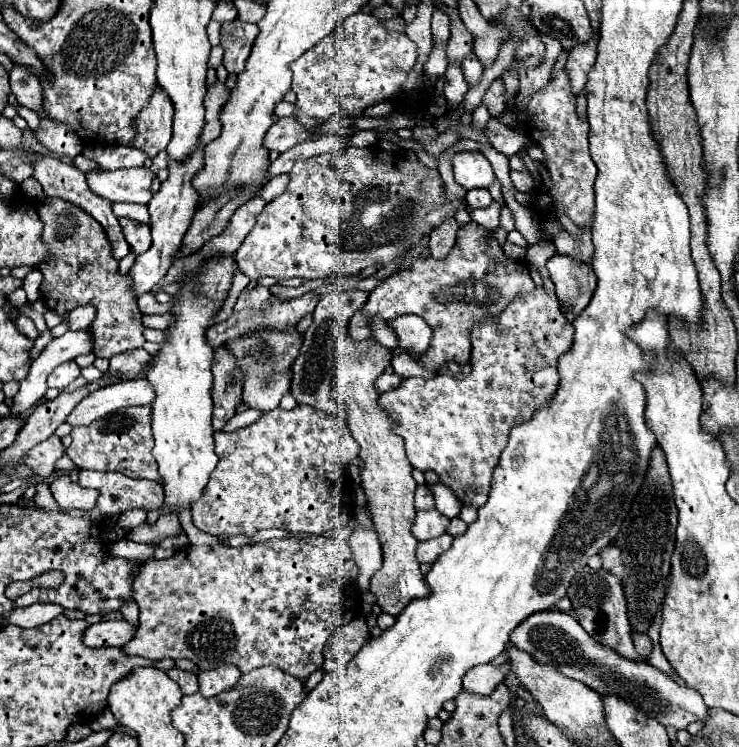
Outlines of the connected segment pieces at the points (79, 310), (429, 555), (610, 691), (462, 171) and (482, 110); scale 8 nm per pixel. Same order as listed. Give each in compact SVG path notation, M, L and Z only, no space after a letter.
M90 305L76 307L76 309L68 315L68 327L70 327L72 331L76 331L76 329L88 329L94 315L96 315L96 311L94 311Z
M448 533L428 539L428 541L420 541L416 549L416 557L420 563L434 563L450 545L452 545L452 535Z
M558 609L536 613L528 617L524 625L518 625L512 631L510 641L520 651L532 655L536 663L552 665L558 673L588 685L604 697L616 695L628 703L634 703L638 709L642 709L648 717L660 721L664 727L674 727L676 731L680 731L688 729L688 725L694 721L702 721L704 725L708 725L710 721L710 709L696 689L676 683L668 673L652 667L648 661L626 659L614 649L594 641L568 613L562 613Z
M478 151L456 153L454 159L452 159L452 165L454 165L456 183L460 187L464 187L466 191L470 191L470 189L488 189L496 181L492 165Z
M482 104L472 112L472 123L478 127L485 127L490 118L487 108Z

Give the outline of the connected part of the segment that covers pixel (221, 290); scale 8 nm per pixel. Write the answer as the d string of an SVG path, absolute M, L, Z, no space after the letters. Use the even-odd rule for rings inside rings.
M220 257L212 259L198 275L192 275L186 279L184 291L180 295L180 301L172 307L172 313L176 315L176 323L168 327L168 341L160 347L156 361L152 369L148 371L146 379L156 389L156 401L152 403L152 433L154 433L154 449L152 455L158 463L158 473L162 477L162 489L164 489L164 503L168 505L170 515L180 515L182 509L192 507L200 497L204 487L210 481L212 471L216 469L218 455L214 453L214 431L210 425L212 419L212 349L204 343L204 329L212 325L212 317L220 311L228 289L232 285L232 273L234 273L234 257Z

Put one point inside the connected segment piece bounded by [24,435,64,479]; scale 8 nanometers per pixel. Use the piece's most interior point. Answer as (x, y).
(42, 458)

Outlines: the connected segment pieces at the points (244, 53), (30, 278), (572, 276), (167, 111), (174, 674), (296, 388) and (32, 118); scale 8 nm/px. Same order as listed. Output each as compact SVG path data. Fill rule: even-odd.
M234 19L230 23L222 23L222 49L224 49L224 67L228 73L244 71L244 61L252 49L252 41L256 39L256 25Z
M32 269L26 277L24 277L24 291L28 295L28 301L34 303L36 299L40 299L40 285L42 285L42 273L40 269Z
M556 253L552 259L548 259L546 269L556 285L556 297L566 319L574 321L586 309L596 289L592 265Z
M156 87L148 107L140 111L136 129L140 129L140 137L136 137L132 145L142 149L150 159L166 149L172 135L172 105L168 105L168 97L160 93L160 87Z
M174 667L174 669L166 671L166 673L168 673L170 679L174 679L174 681L180 685L180 689L182 689L184 695L192 695L192 693L198 691L198 677L196 677L194 673L182 671L182 669L178 669L178 667Z
M336 291L320 295L320 301L314 311L314 323L304 333L304 341L300 347L300 355L292 365L292 387L290 393L298 401L298 405L310 405L314 409L324 411L330 417L338 417L346 421L346 409L340 401L332 397L332 381L334 381L334 341L338 335L346 335L350 317L364 305L368 299L366 291Z
M22 107L22 109L20 109L20 117L24 117L24 119L26 119L28 127L30 127L34 133L36 133L36 129L40 129L40 117L38 117L32 109Z

